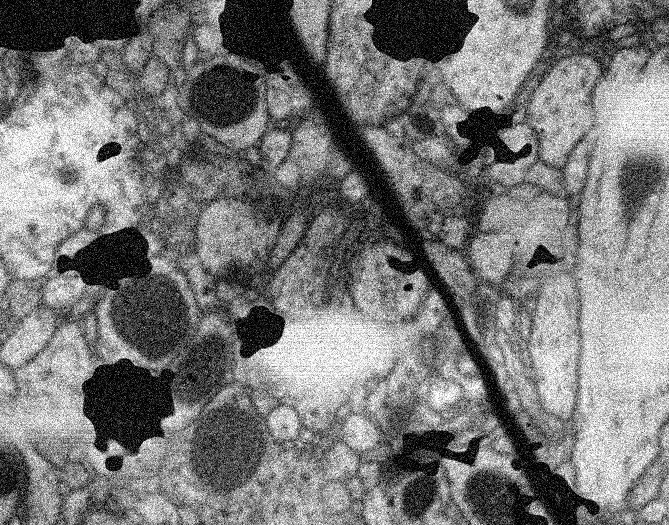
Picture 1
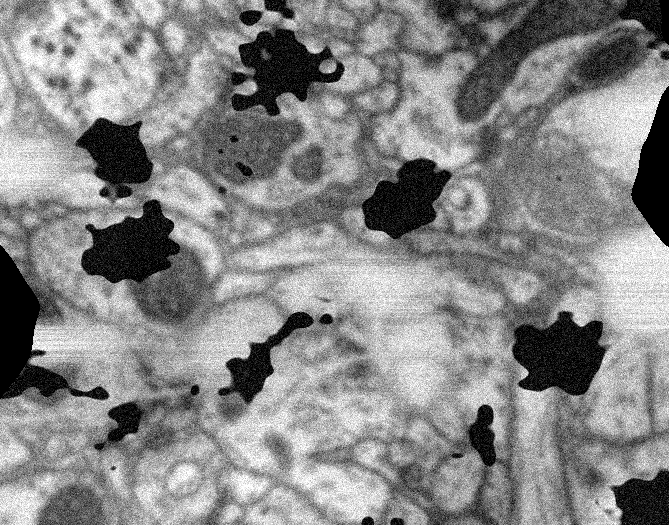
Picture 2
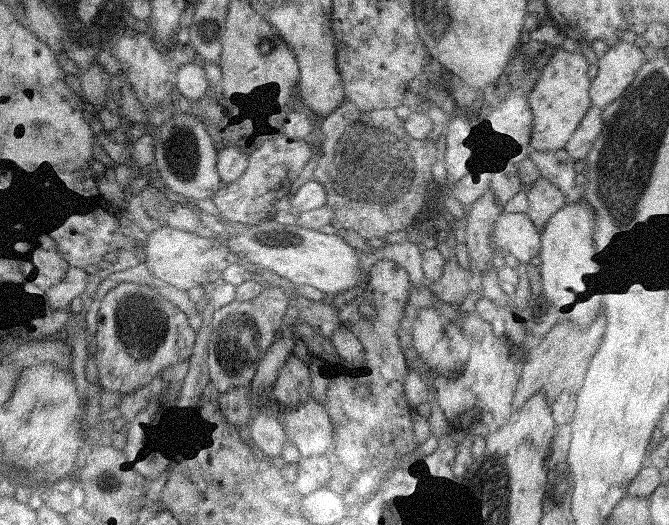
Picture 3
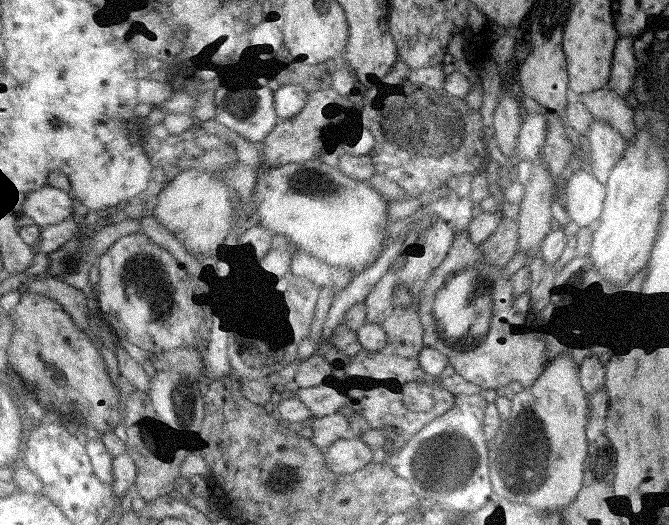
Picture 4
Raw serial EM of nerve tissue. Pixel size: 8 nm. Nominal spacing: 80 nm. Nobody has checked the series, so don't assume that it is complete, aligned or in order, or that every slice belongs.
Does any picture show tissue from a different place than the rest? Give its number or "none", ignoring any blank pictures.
2

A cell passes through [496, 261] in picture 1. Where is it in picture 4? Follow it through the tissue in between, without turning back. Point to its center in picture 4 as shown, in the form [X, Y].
[584, 197]

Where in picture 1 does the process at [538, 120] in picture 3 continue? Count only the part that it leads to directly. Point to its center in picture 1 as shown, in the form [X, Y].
[560, 110]

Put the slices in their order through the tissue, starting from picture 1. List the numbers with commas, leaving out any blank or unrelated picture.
1, 3, 4

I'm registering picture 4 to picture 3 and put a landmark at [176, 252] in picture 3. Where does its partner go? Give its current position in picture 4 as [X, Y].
[202, 199]

